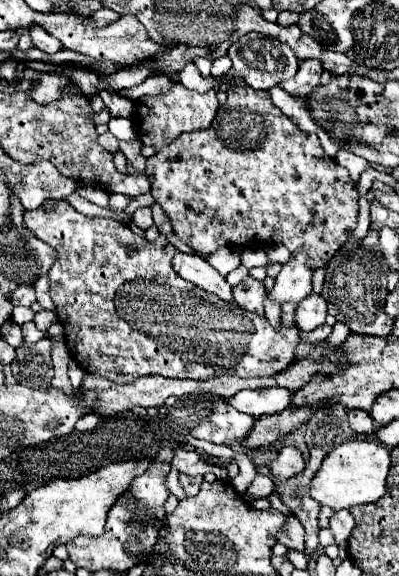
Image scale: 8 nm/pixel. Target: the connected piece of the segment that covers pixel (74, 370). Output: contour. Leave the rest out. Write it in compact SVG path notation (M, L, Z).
M69 363L68 366L68 376L71 380L71 384L75 390L81 386L81 378L85 374L84 370L81 370L81 366L77 363Z

